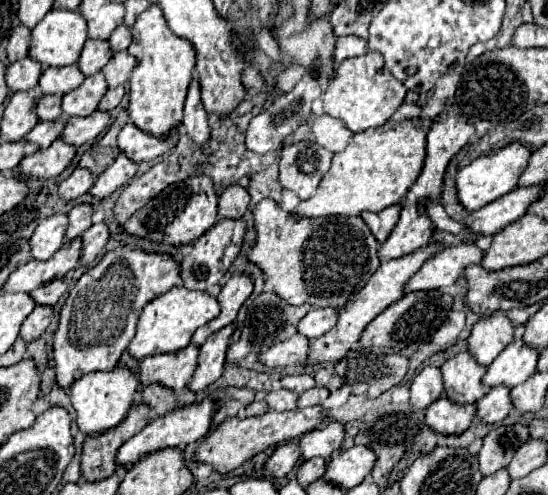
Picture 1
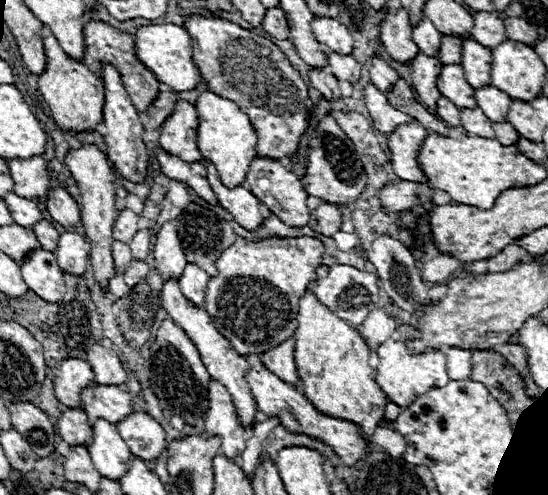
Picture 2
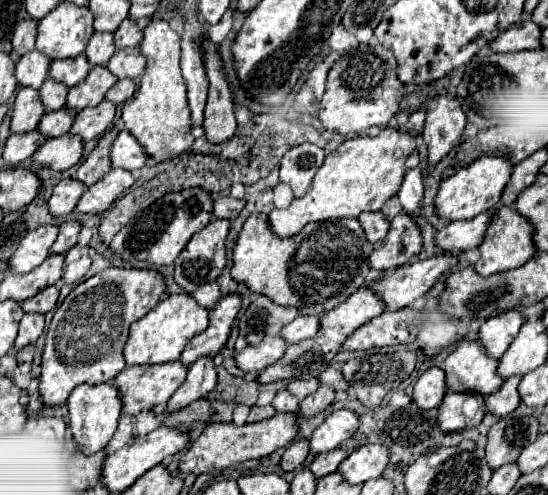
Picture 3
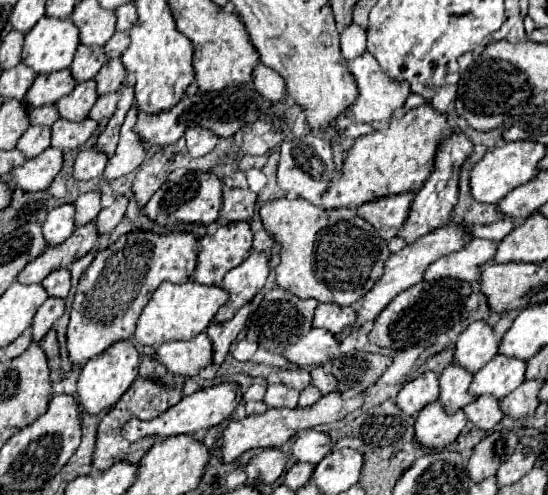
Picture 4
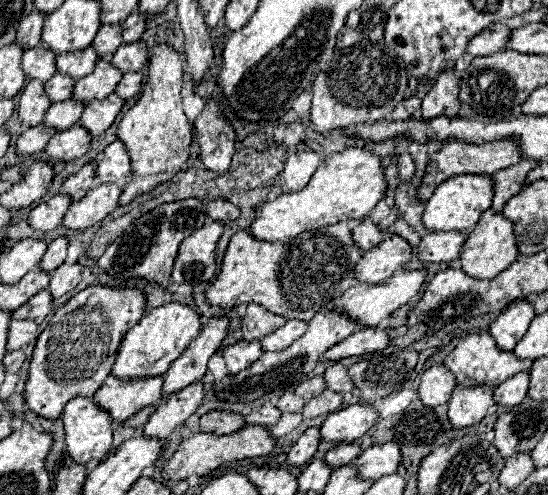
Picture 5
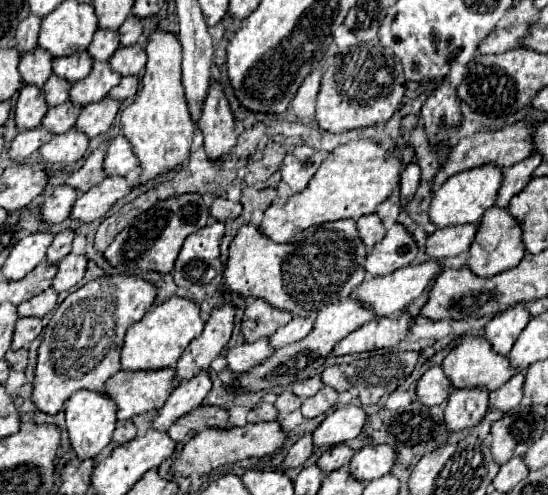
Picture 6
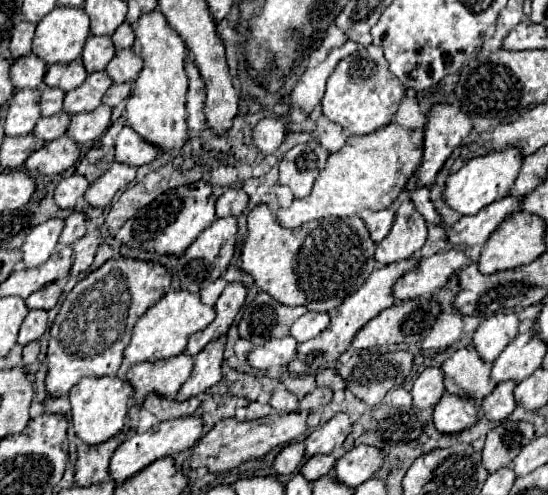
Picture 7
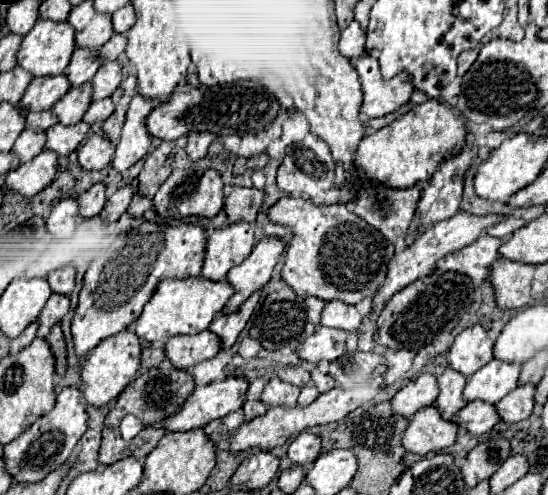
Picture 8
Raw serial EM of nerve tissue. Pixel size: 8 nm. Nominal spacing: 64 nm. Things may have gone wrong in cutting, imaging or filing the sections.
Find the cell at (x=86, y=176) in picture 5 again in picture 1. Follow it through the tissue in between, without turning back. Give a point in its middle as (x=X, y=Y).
(x=98, y=159)

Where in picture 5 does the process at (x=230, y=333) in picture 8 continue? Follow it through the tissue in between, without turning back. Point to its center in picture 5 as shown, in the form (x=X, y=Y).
(x=173, y=413)

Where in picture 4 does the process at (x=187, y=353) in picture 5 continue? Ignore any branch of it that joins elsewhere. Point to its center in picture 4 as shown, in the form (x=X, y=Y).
(x=243, y=282)

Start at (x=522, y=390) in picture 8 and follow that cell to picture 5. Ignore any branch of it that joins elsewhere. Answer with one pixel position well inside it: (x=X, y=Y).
(x=547, y=375)

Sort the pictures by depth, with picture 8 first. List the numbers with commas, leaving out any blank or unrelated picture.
8, 4, 2, 1, 7, 3, 6, 5

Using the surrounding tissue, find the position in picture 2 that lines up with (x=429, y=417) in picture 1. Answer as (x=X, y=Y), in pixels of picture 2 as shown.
(x=78, y=368)

